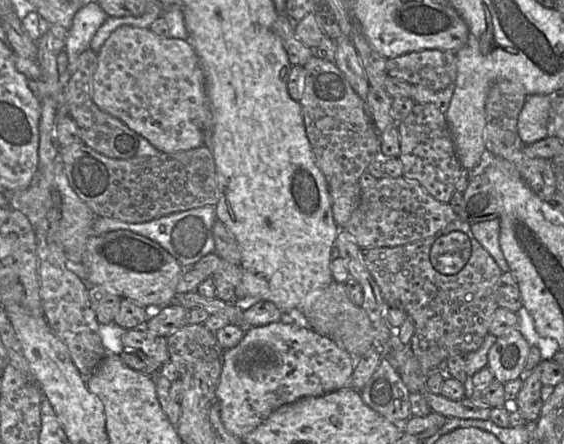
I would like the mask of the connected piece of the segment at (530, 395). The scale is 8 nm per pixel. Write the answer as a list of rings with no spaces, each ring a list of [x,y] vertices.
[[[539,364],[521,379],[523,384],[515,399],[515,406],[524,420],[537,421],[544,404],[541,398],[543,384],[540,380]]]

